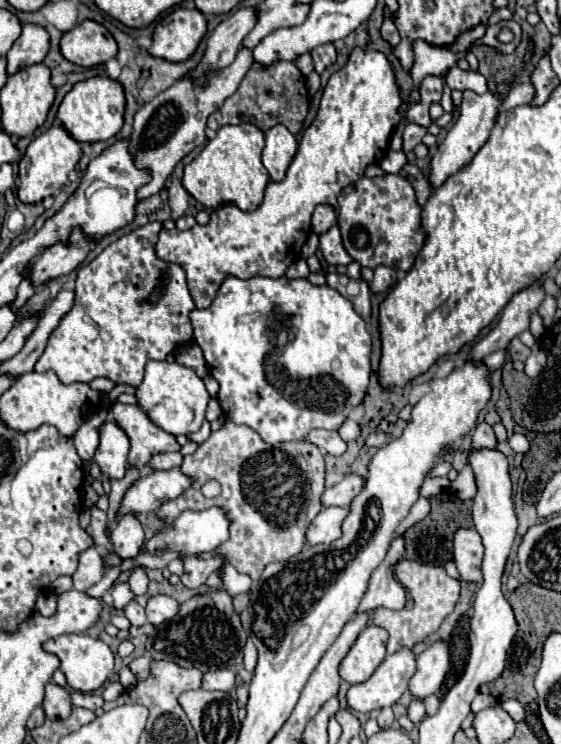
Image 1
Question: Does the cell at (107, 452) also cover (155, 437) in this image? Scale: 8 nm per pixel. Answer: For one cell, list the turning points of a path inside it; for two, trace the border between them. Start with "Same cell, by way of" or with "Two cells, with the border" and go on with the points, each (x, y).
Two cells, with the border (110, 417), (114, 420), (114, 423), (117, 423), (117, 426), (119, 428), (122, 428), (122, 431), (125, 432), (125, 434), (129, 437), (129, 466)

